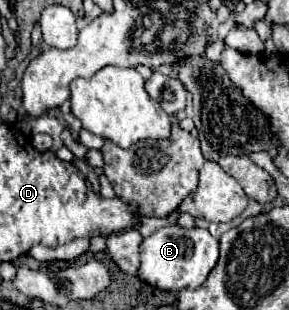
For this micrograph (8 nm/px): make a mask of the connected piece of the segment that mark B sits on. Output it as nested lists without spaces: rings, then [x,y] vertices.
[[[165,225],[161,229],[157,229],[155,233],[151,233],[149,237],[143,239],[141,247],[139,247],[139,271],[137,277],[161,291],[181,291],[181,289],[197,289],[209,275],[209,271],[215,267],[217,259],[219,259],[219,241],[207,231],[207,229],[185,229],[179,225]]]

